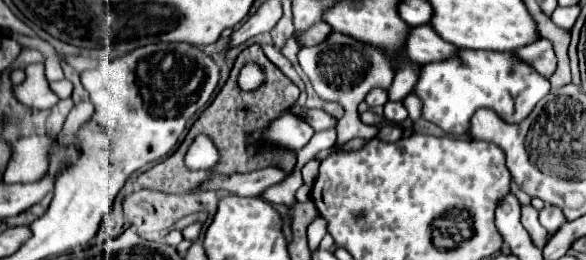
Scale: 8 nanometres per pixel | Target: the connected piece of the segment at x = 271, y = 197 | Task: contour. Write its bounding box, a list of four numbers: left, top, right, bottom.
[260,168,304,206]

